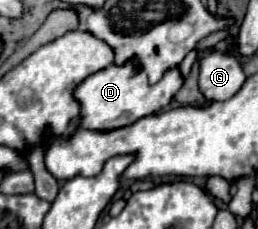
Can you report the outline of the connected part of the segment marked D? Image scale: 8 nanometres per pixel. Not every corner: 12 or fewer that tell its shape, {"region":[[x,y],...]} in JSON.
{"region":[[131,68],[75,86],[79,128],[111,132],[157,114],[181,86],[179,68],[149,86]]}

